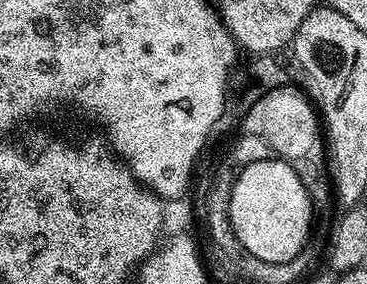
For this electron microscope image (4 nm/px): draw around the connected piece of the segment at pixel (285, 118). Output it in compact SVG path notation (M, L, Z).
M294 84L276 87L264 93L246 111L233 163L240 168L256 161L282 160L291 163L295 165L297 177L304 182L311 201L318 204L322 198L318 188L329 187L330 175L326 167L326 148L320 118L307 93L294 87Z

